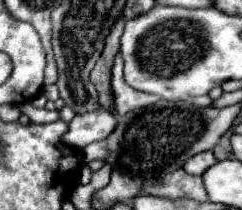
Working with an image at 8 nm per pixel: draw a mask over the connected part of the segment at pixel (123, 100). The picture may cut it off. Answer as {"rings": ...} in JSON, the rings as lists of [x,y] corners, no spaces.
{"rings":[[[117,54],[117,58],[115,58],[111,86],[113,86],[115,108],[117,108],[117,112],[119,112],[121,116],[127,114],[127,112],[131,112],[131,110],[137,110],[137,108],[145,108],[145,106],[149,106],[149,104],[155,104],[155,102],[159,100],[159,96],[139,92],[139,90],[131,88],[131,86],[123,80],[123,58],[121,58],[121,54]]]}

